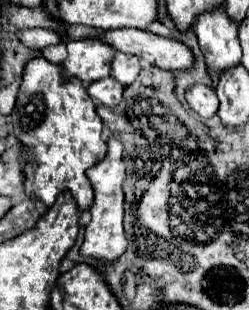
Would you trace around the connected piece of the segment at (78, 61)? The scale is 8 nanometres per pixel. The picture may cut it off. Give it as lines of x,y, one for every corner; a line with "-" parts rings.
80,39
66,45
68,55
62,63
64,77
76,77
82,83
94,83
110,75
110,61
116,51
98,39

